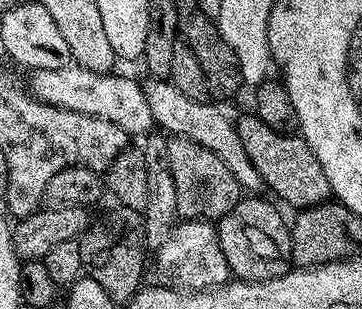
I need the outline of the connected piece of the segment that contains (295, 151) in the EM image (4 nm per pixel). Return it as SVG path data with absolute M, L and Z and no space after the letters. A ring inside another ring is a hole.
M248 112L245 118L237 117L235 124L242 148L246 148L246 156L250 156L250 164L258 168L261 183L265 187L269 186L282 201L289 202L295 208L307 208L322 206L333 197L330 180L326 180L326 172L322 172L318 156L314 156L303 137L274 132L270 124L262 124L255 112Z

